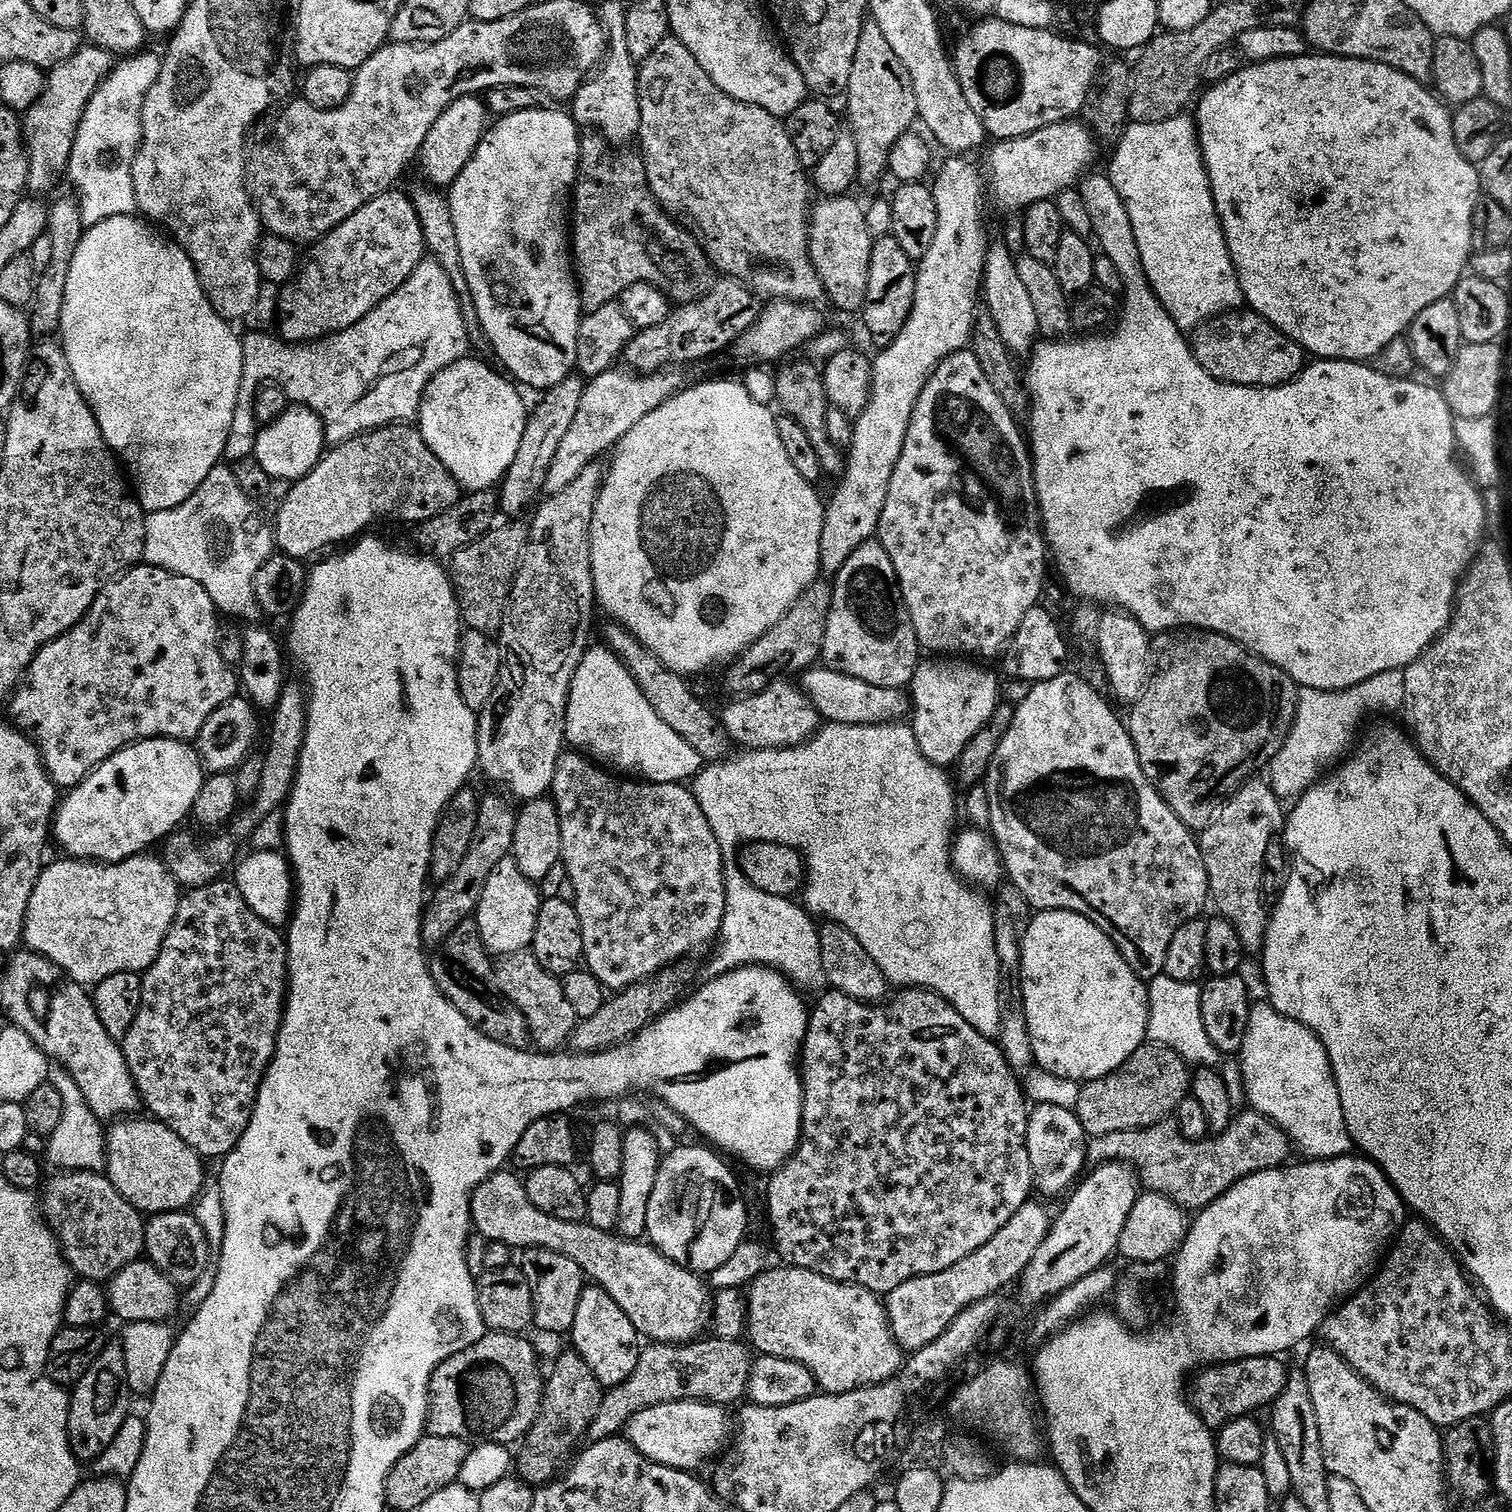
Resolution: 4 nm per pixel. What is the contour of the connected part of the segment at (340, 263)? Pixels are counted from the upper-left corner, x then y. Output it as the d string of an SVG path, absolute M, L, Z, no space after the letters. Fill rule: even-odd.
M400 191L382 193L323 237L318 247L324 253L321 254L316 265L309 266L310 276L301 275L295 281L296 288L288 286L283 289L285 292L280 296L281 333L279 332L279 335L287 343L307 344L323 340L354 326L359 320L366 318L366 314L374 311L380 301L391 296L393 292L398 292L412 277L414 270L426 258L426 245L420 216L412 205L412 197L407 191L405 193Z

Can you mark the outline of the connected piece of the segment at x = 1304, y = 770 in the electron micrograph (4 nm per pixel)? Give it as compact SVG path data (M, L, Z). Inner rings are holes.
M1390 671L1342 692L1313 691L1310 687L1304 687L1299 689L1298 694L1292 728L1282 750L1271 760L1278 766L1278 770L1270 783L1282 800L1297 799L1319 783L1320 774L1324 771L1327 773L1331 764L1351 748L1370 708L1382 706L1388 710L1395 704L1397 707L1397 704L1403 701L1403 679L1399 672ZM1296 770L1299 771L1297 776Z

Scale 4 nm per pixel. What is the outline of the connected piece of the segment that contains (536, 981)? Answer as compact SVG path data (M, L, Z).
M517 954L514 956L503 957L499 961L500 964L496 968L496 980L500 983L499 991L506 997L507 1003L515 1004L516 1009L528 1020L528 1026L531 1035L534 1037L541 1049L544 1050L560 1050L563 1044L567 1045L571 1041L572 1034L576 1030L578 1017L572 1001L568 998L565 985L562 983L561 977L554 976L543 968L536 961L535 955L532 954Z

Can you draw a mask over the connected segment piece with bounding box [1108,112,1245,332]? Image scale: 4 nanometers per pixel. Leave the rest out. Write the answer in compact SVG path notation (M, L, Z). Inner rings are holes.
M1183 112L1172 119L1166 119L1166 121L1129 123L1115 148L1116 152L1112 158L1110 169L1108 169L1108 175L1111 178L1111 184L1122 198L1128 215L1130 215L1131 225L1134 226L1135 241L1138 242L1139 253L1142 255L1143 271L1160 304L1183 332L1195 331L1211 319L1237 311L1245 303L1244 294L1240 280L1237 278L1236 268L1233 265L1232 251L1229 250L1228 240L1225 238L1224 226L1220 215L1217 214L1217 206L1213 198L1212 184L1209 182L1208 168L1204 164L1204 153L1201 150L1200 133L1195 117Z

